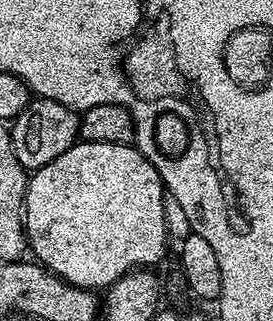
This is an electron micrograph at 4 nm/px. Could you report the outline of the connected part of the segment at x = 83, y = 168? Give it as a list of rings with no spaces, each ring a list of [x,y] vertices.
[[[79,141],[70,145],[64,153],[57,155],[53,163],[45,163],[45,167],[34,170],[27,178],[27,194],[23,200],[23,228],[27,231],[27,244],[34,260],[48,269],[50,273],[55,273],[62,277],[71,285],[81,285],[84,289],[92,291],[106,290],[108,285],[121,279],[121,275],[136,267],[155,267],[155,264],[164,260],[167,249],[167,209],[163,206],[165,201],[165,190],[161,175],[145,159],[145,155],[135,148],[134,144],[118,145],[117,143],[93,143],[92,141]]]

